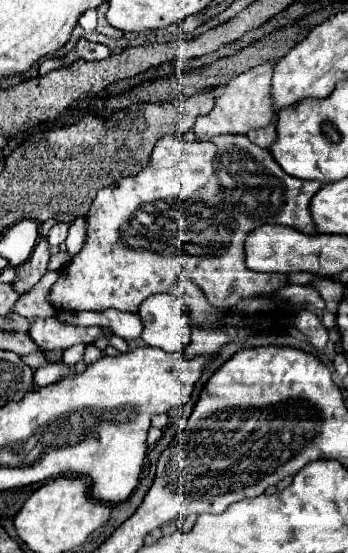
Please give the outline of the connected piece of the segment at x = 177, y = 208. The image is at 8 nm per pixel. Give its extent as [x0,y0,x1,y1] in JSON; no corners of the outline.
[49,134,321,312]

